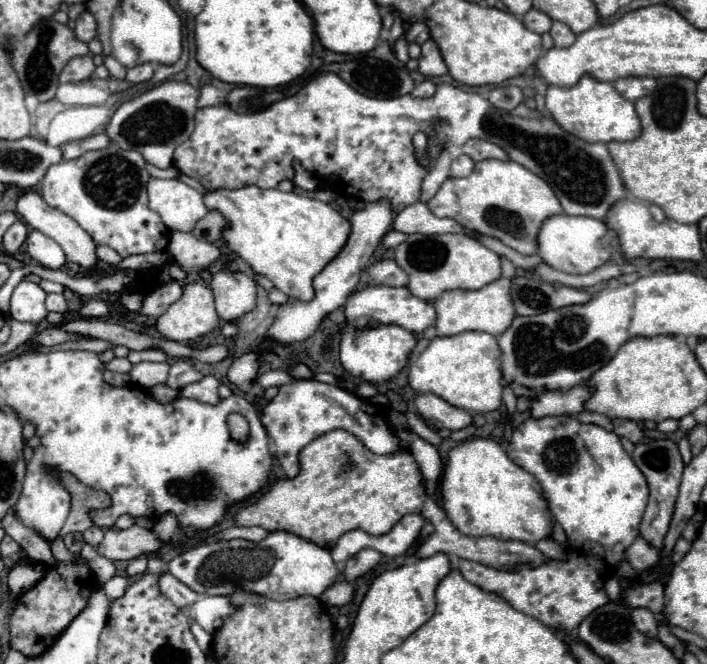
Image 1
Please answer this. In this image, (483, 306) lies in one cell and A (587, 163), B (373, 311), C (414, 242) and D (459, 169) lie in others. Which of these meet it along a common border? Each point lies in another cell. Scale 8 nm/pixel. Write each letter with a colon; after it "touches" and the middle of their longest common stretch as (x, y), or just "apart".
A: apart
B: touches (435, 313)
C: touches (471, 289)
D: apart

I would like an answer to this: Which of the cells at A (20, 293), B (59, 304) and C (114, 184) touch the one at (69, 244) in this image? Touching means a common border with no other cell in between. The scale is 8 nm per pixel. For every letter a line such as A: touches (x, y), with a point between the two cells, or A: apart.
A: apart
B: apart
C: touches (69, 217)

